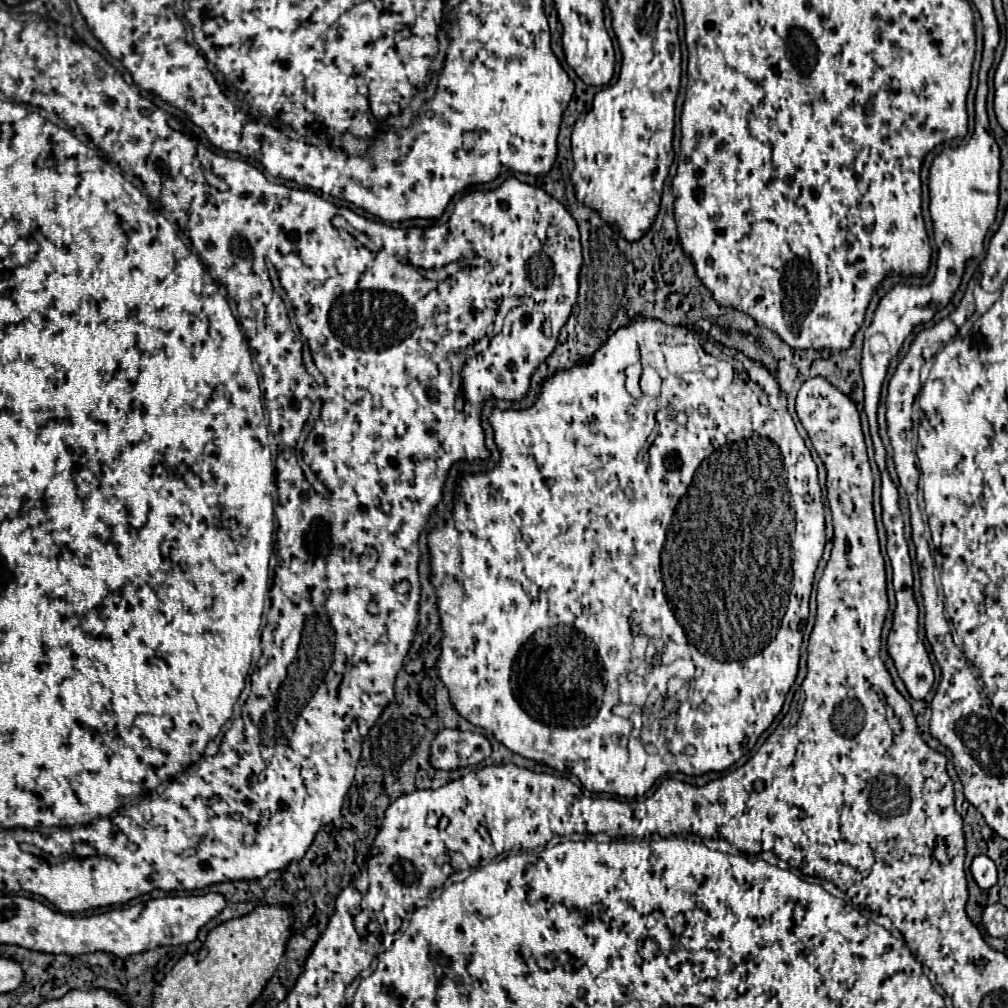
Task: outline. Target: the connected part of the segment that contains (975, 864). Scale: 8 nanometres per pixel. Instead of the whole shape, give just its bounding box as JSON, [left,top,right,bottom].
[970,856,996,890]

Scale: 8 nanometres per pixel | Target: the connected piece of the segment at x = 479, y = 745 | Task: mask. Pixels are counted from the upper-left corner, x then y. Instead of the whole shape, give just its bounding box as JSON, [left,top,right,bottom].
[430,730,492,770]

